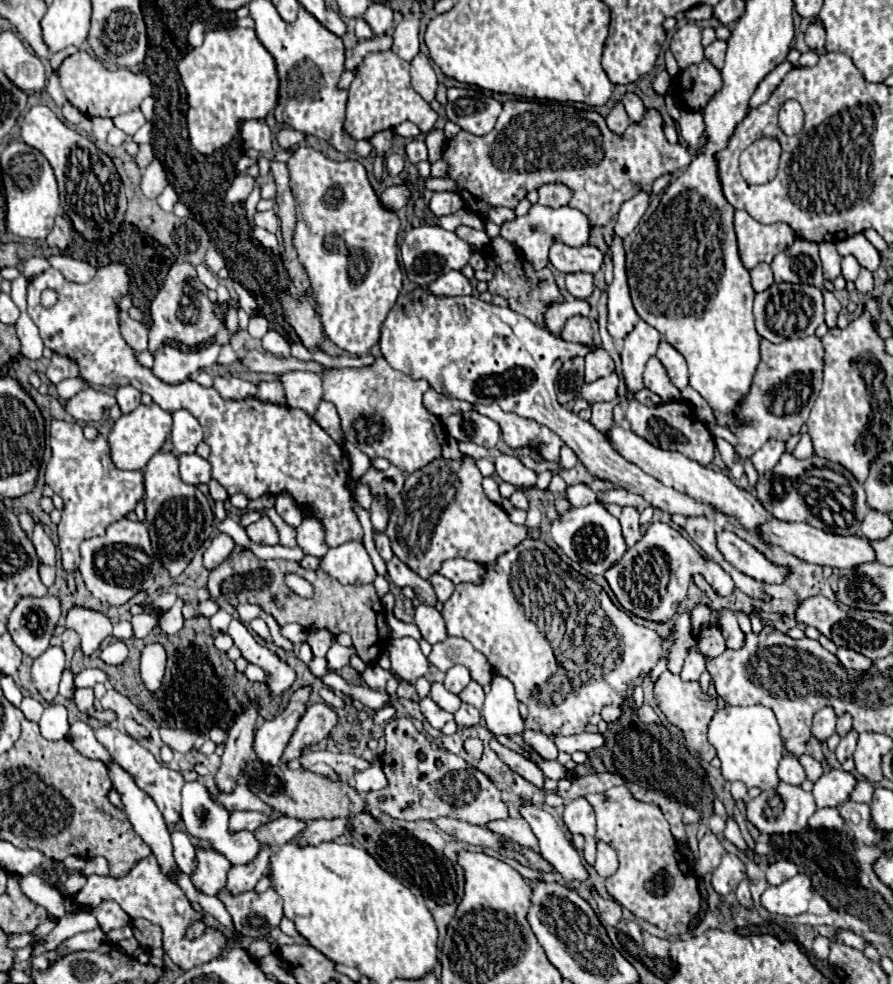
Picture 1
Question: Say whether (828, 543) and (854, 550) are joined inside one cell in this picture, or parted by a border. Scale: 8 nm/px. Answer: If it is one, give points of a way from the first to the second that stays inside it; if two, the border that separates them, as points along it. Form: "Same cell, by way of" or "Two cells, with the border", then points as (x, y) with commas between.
Same cell, by way of (837, 554)

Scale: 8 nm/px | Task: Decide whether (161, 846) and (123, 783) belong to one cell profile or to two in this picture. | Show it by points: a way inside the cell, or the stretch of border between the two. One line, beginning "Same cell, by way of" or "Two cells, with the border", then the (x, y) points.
Same cell, by way of (143, 815)

